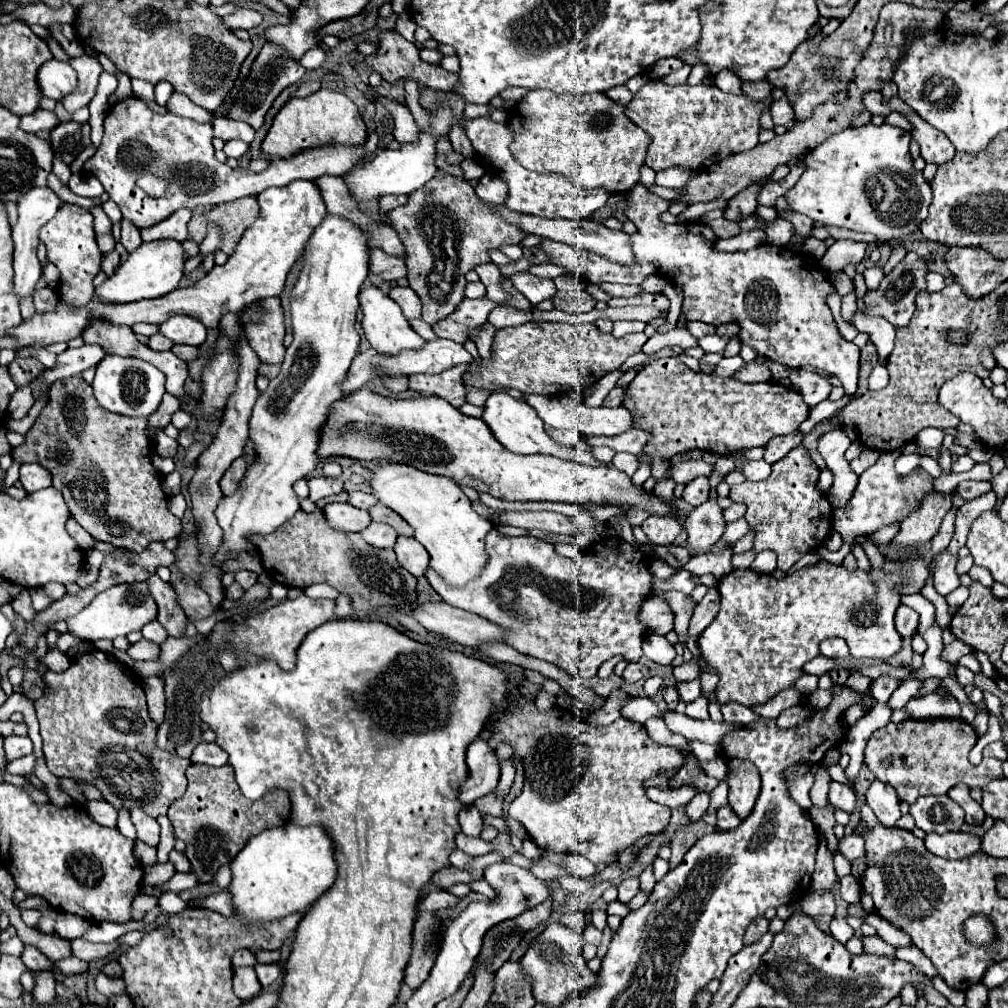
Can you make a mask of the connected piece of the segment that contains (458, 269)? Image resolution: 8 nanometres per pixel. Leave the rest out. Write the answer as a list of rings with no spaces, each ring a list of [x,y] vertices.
[[[438,169],[424,187],[412,191],[406,205],[390,211],[388,219],[406,249],[408,281],[422,299],[422,319],[430,325],[454,313],[464,299],[466,273],[490,263],[488,253],[492,249],[516,245],[528,237],[526,231],[518,231],[512,223],[502,223],[502,219],[490,211],[490,203],[476,201],[474,187],[470,187],[468,181],[452,177],[442,169]]]

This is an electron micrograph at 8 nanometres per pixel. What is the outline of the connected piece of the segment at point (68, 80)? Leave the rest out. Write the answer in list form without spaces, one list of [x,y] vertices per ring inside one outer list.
[[[46,61],[38,69],[38,85],[44,97],[52,97],[58,101],[74,91],[74,87],[78,85],[78,77],[68,61]]]

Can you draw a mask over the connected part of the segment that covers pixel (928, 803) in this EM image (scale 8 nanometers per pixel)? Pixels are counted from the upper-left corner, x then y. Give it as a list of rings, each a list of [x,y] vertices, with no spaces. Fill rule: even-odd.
[[[924,795],[910,805],[910,815],[926,833],[960,831],[964,823],[964,811],[948,795]]]

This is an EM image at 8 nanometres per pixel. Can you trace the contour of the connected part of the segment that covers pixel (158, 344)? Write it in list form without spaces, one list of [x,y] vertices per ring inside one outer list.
[[[160,333],[154,334],[149,338],[148,346],[155,351],[171,350],[174,343]]]

